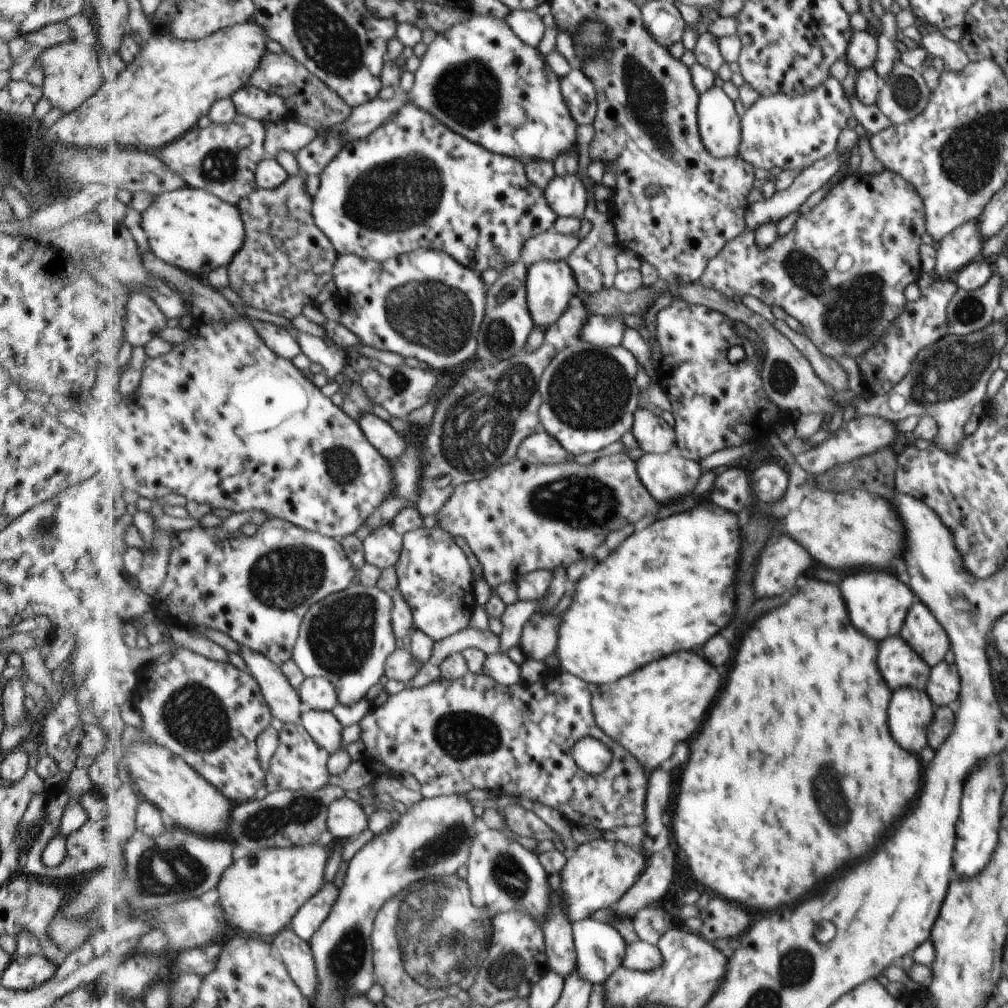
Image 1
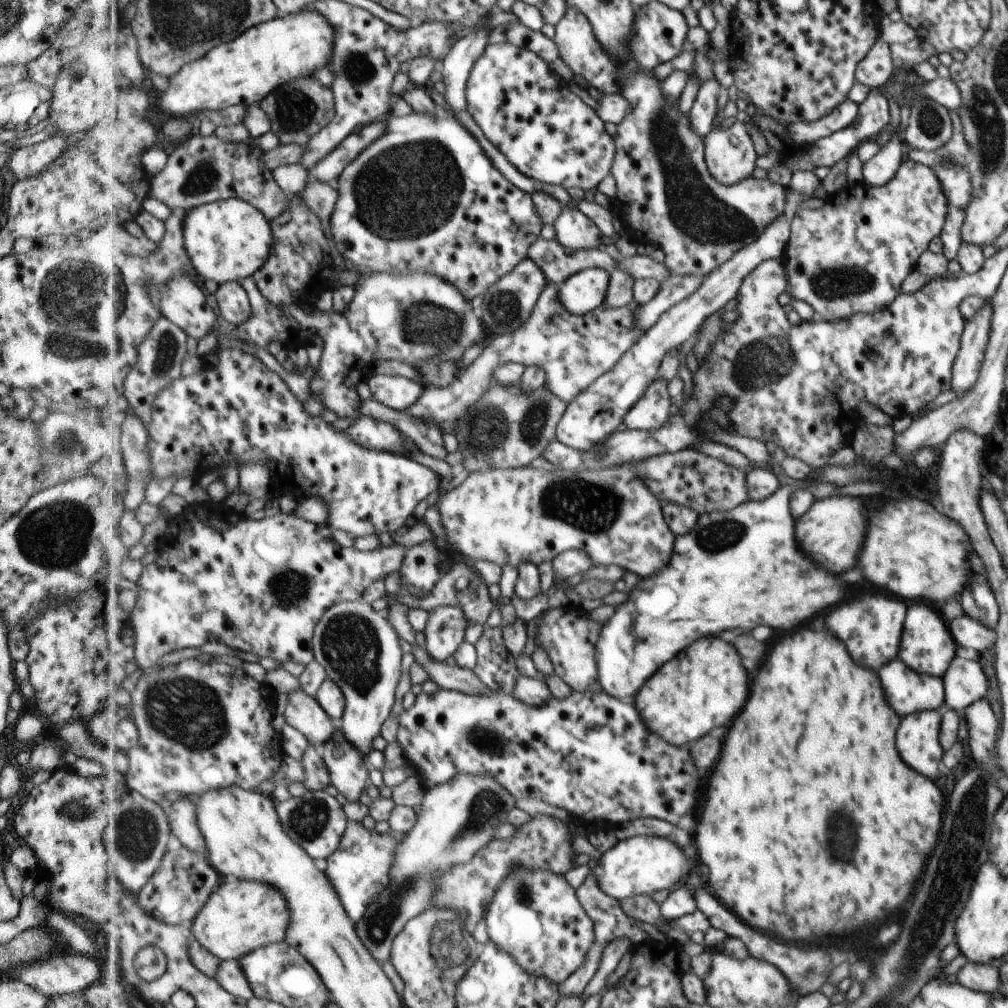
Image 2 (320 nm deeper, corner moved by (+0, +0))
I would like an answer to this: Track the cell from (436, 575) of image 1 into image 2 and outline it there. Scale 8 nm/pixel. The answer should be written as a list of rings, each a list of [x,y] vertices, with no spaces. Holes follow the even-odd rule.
[[[453,605],[438,606],[430,612],[423,634],[431,661],[453,661],[454,654],[468,638],[468,621],[463,609]]]

